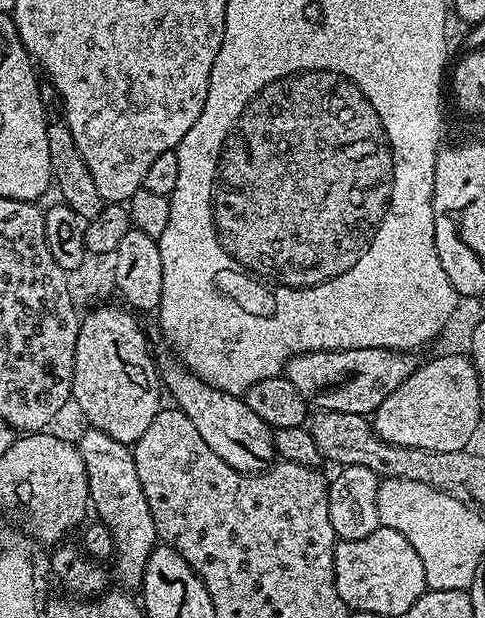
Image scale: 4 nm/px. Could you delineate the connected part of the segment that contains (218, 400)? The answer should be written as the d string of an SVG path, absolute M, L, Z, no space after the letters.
M158 351L155 359L164 391L173 395L172 403L183 414L187 414L187 418L191 418L203 442L207 442L211 451L219 454L227 466L240 472L265 472L273 467L278 459L277 447L273 441L274 429L263 422L263 418L259 418L259 414L255 414L255 410L251 410L251 406L247 406L241 396L233 396L203 382L172 351Z

